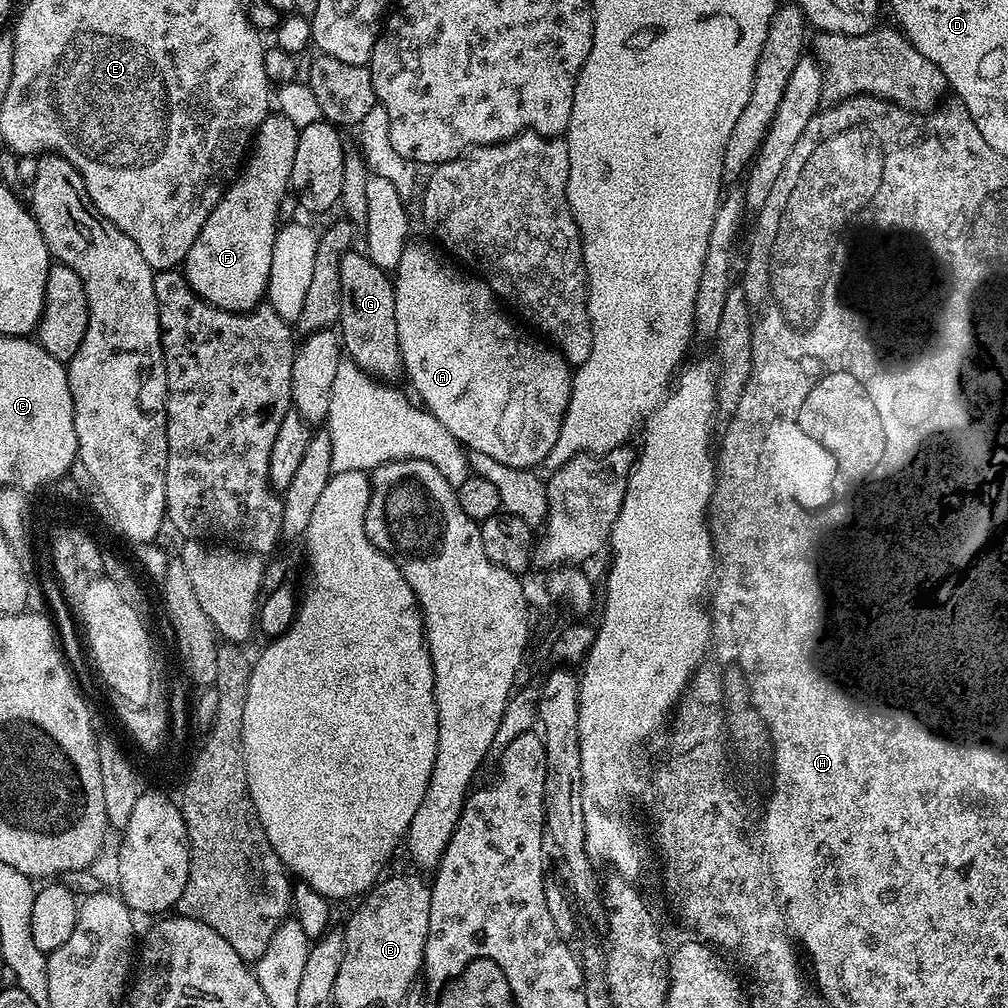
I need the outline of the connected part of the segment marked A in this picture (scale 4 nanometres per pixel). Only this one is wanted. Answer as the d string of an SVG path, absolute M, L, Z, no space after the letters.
M408 242L401 252L401 260L394 269L394 287L396 290L394 314L396 315L396 325L398 326L400 363L403 375L405 377L408 375L408 380L412 383L413 390L424 399L422 401L423 407L431 412L433 416L436 416L438 422L442 422L442 426L446 426L446 430L450 430L453 438L459 440L465 449L482 451L483 454L488 454L495 461L505 463L506 466L535 469L538 466L536 464L543 465L545 463L550 450L554 446L554 442L558 438L558 430L562 426L564 415L568 413L568 403L572 393L573 369L566 363L564 357L560 355L555 347L541 342L535 335L532 335L533 337L527 336L519 328L521 325L511 315L509 315L510 317L504 316L503 310L499 308L501 305L498 303L496 293L488 287L484 280L481 280L475 274L469 274L467 271L461 270L455 263L452 263L453 265L448 264L449 257L442 254L439 247L429 244Z

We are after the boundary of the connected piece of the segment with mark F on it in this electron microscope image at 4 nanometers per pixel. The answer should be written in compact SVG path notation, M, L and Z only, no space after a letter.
M270 114L260 123L242 171L225 188L223 198L206 218L186 254L184 279L204 301L224 312L251 312L269 291L270 262L278 231L276 219L284 195L290 192L299 137L296 126L284 115Z

